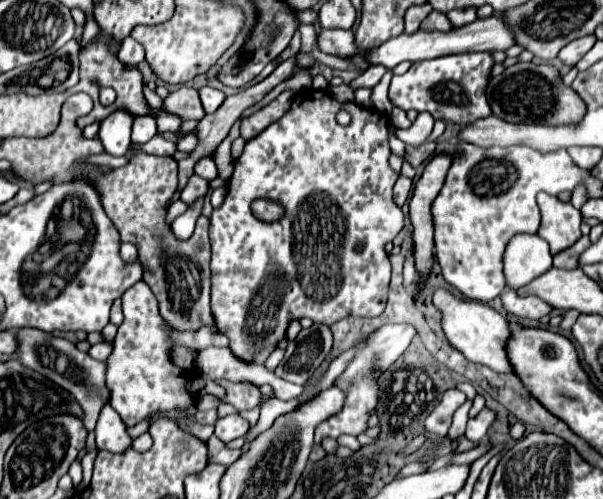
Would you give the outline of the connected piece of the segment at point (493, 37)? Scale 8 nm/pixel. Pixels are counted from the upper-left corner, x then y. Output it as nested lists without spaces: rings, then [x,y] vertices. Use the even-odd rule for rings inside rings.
[[[489,16],[485,20],[475,20],[467,26],[455,28],[451,32],[425,32],[419,30],[415,34],[401,34],[397,38],[387,40],[379,48],[367,52],[367,60],[371,64],[383,64],[387,68],[395,68],[399,62],[409,60],[409,62],[419,62],[419,60],[431,60],[439,56],[449,56],[449,54],[465,54],[465,52],[489,52],[489,50],[507,50],[513,46],[513,34],[509,32],[507,24],[499,20],[499,16]]]

